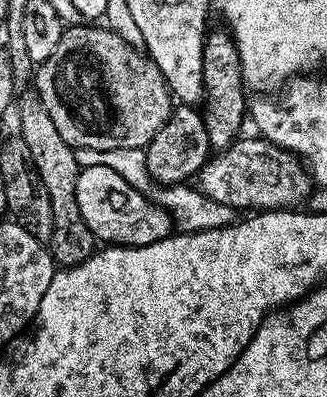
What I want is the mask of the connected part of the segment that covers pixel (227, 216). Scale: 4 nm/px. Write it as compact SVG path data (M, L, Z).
M80 147L75 150L75 160L82 168L89 168L91 165L104 165L106 168L114 170L120 177L125 178L134 189L148 199L154 201L160 208L166 209L171 216L173 228L179 234L192 234L194 232L208 231L210 228L220 228L232 226L240 217L239 210L225 203L214 201L213 198L206 197L199 188L191 184L174 183L161 184L150 177L146 169L146 149L135 147L134 149L122 149L119 147L114 150L92 150Z

